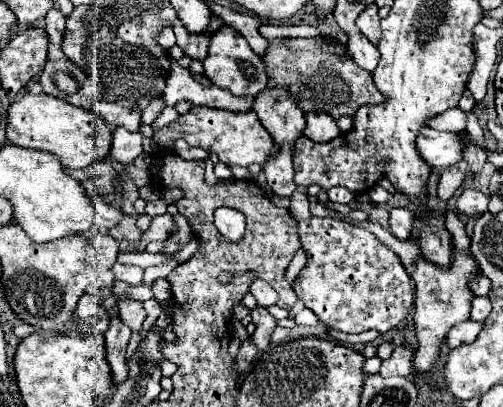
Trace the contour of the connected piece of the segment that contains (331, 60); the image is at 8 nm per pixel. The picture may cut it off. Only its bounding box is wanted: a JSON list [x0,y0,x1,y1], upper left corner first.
[261,39,383,119]

